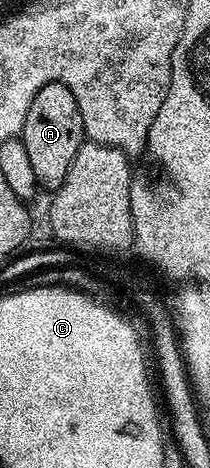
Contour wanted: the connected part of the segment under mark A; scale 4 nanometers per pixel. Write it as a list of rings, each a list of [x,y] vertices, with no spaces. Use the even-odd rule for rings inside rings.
[[[59,82],[44,84],[44,88],[36,92],[28,108],[20,137],[24,148],[28,148],[28,156],[32,169],[36,172],[39,187],[57,188],[64,185],[68,168],[72,168],[72,160],[76,160],[76,152],[86,138],[84,120],[80,116],[76,96],[72,96],[72,92],[68,92],[68,88],[64,88],[64,84]]]

